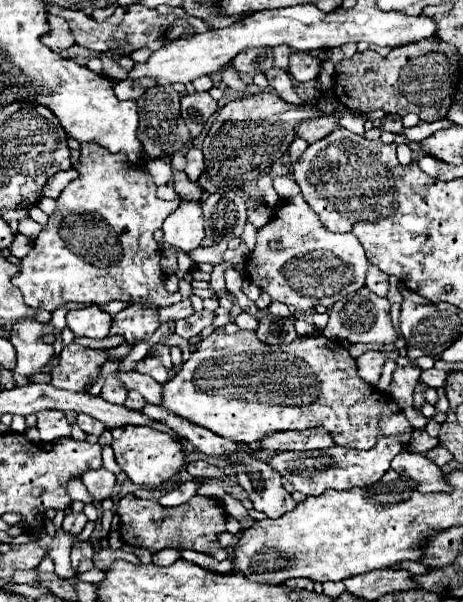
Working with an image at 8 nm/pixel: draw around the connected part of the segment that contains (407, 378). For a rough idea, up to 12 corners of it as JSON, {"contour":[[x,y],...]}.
{"contour":[[397,367],[391,381],[391,397],[401,405],[411,425],[427,425],[415,415],[413,387],[419,367]]}

